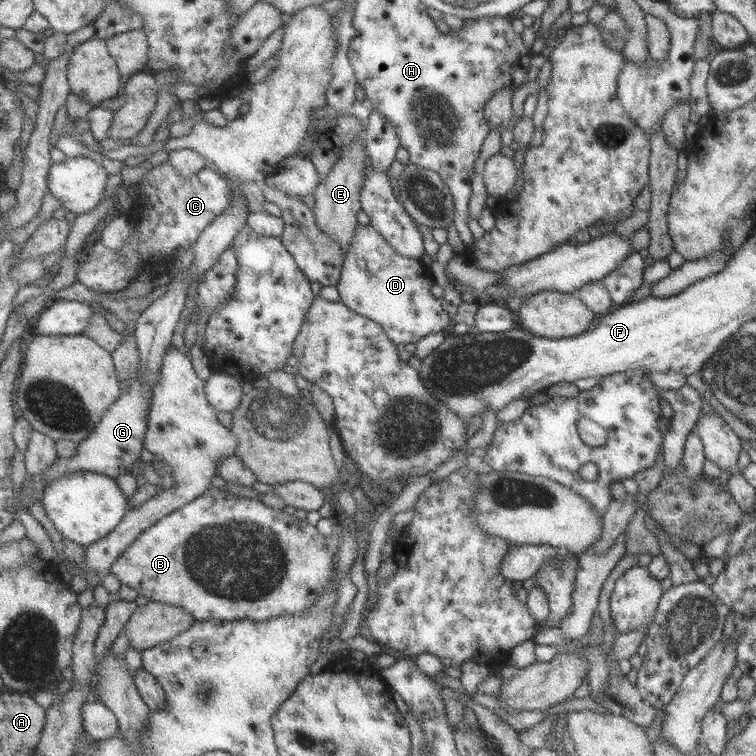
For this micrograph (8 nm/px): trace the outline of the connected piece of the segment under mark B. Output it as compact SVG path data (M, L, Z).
M225 487L211 488L204 492L198 499L186 504L183 508L174 510L169 516L159 520L155 526L148 528L126 552L113 564L110 572L113 573L123 584L128 584L131 588L139 591L151 601L164 602L179 605L186 608L195 615L197 621L224 620L235 622L245 619L258 621L271 620L275 617L300 613L311 608L319 595L324 591L330 576L332 575L332 564L335 559L335 552L339 548L340 536L335 534L335 529L330 535L319 534L319 530L313 524L308 524L307 520L301 520L297 516L287 514L283 509L271 508L255 498L241 497L233 495Z

